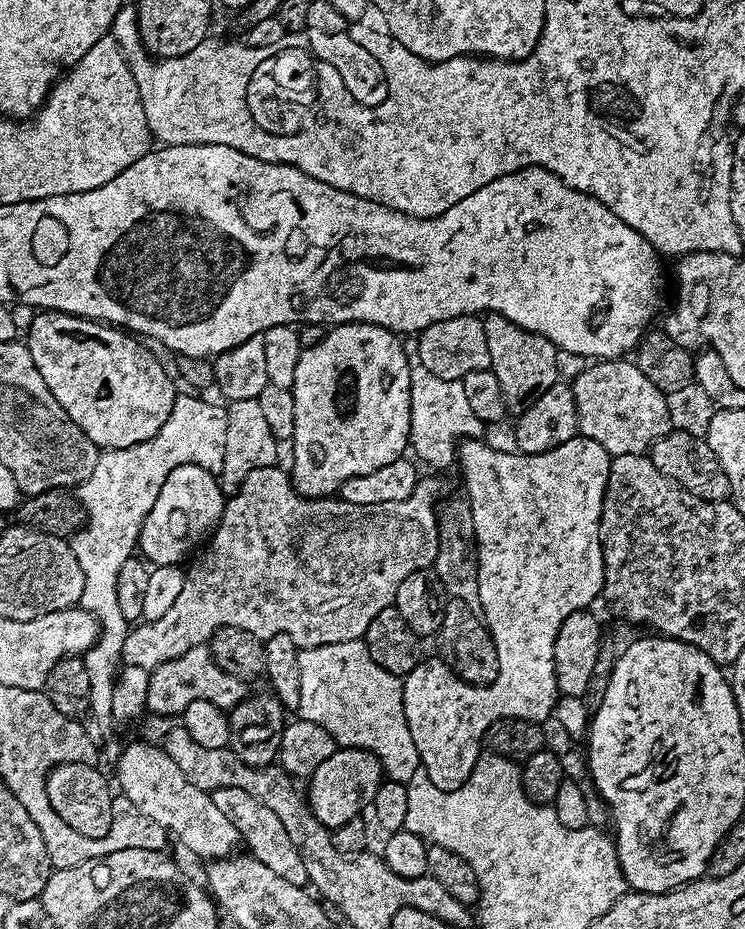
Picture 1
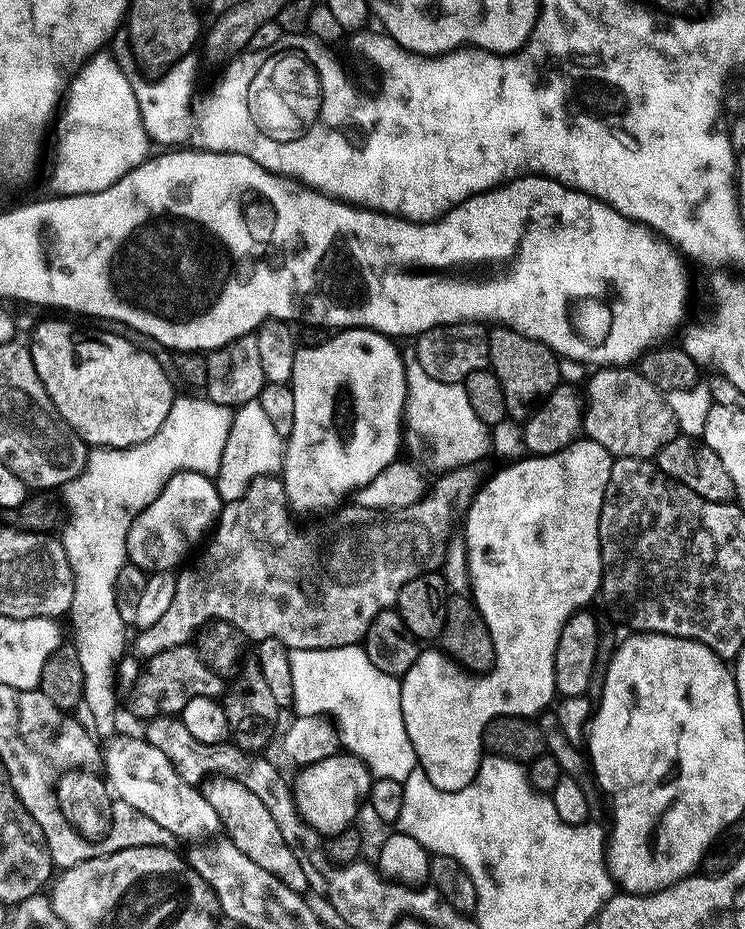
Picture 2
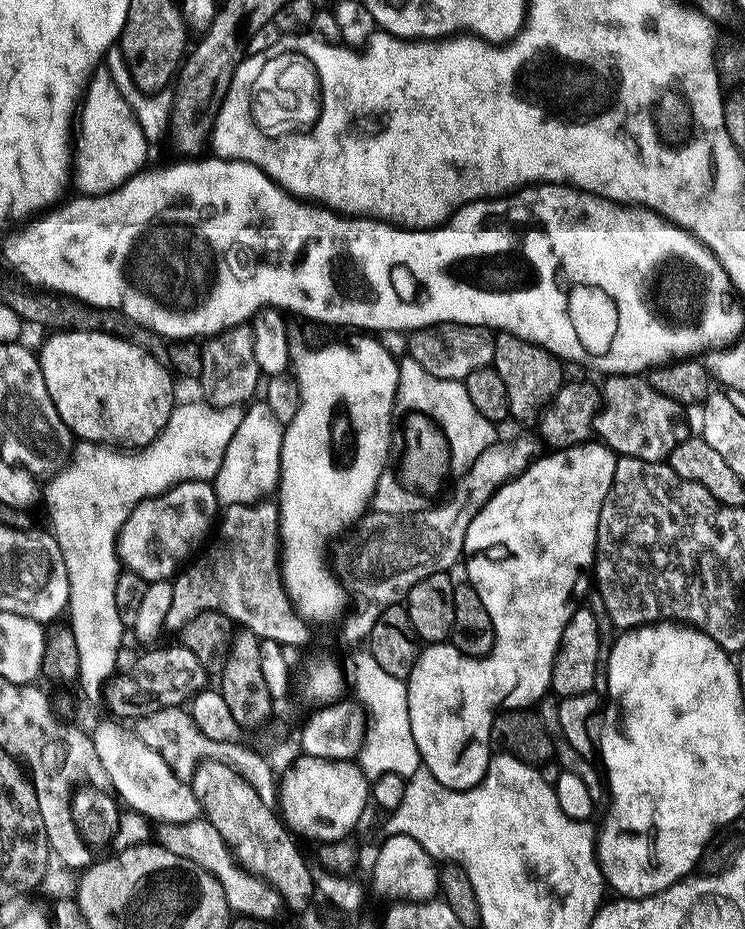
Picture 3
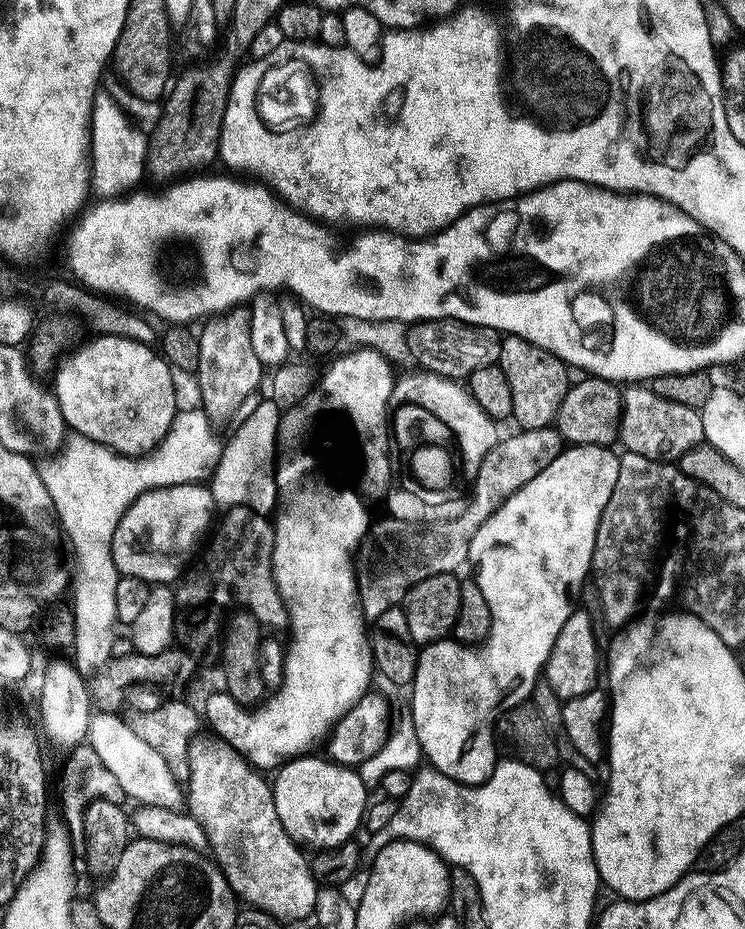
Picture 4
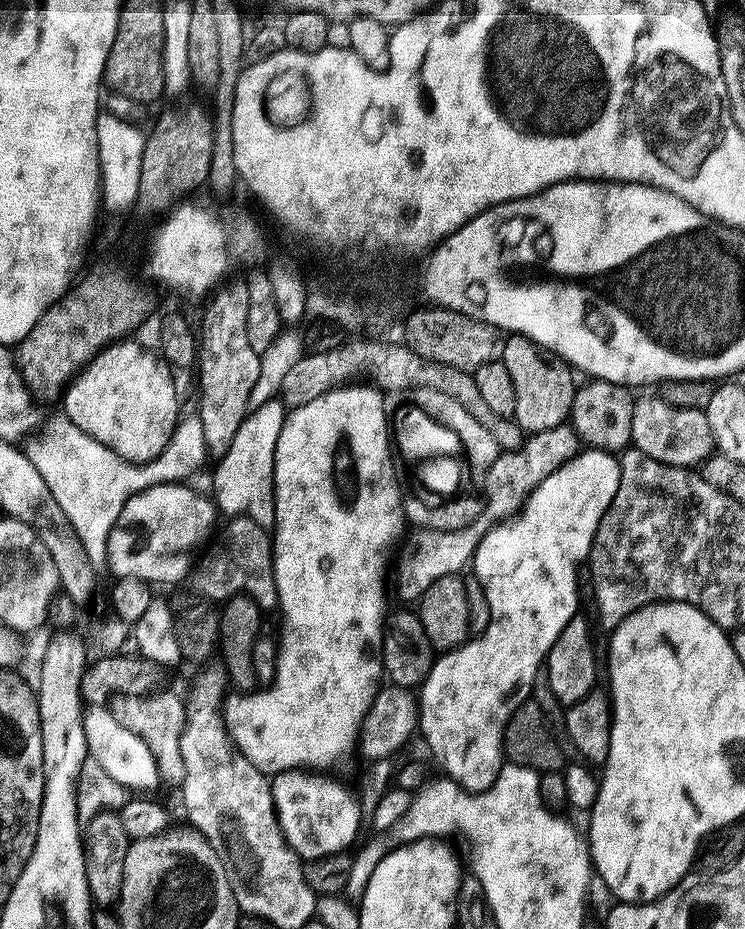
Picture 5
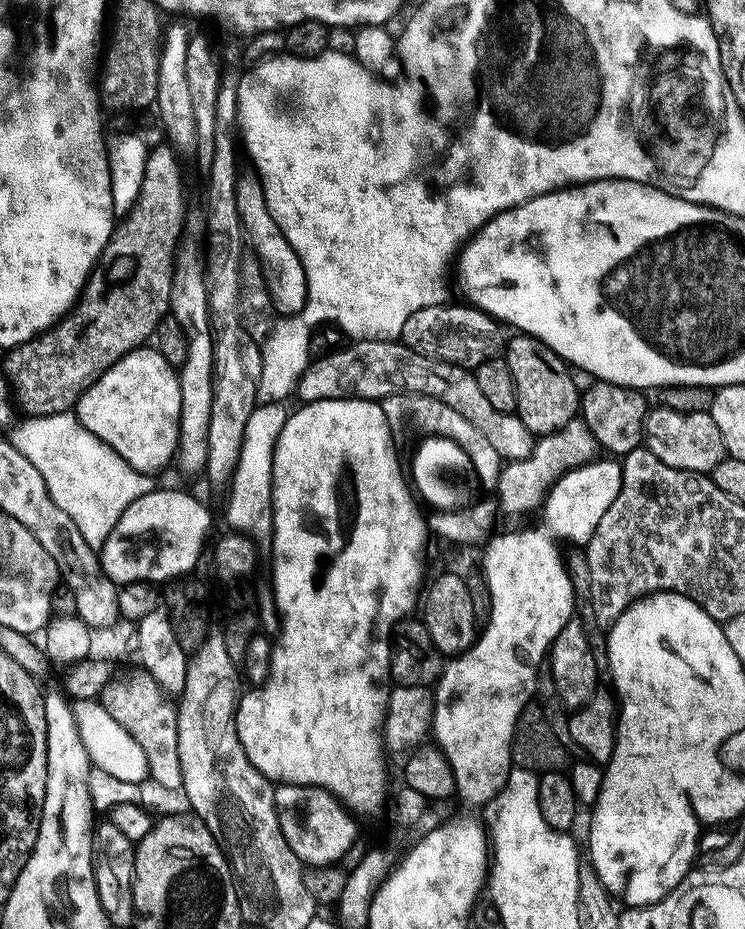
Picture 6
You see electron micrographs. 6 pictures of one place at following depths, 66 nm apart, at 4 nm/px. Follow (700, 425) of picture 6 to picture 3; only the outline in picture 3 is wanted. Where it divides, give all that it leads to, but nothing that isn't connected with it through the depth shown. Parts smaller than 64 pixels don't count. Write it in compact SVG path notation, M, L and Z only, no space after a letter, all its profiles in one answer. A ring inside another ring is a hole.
M612 374L605 380L608 381L602 384L603 406L599 415L596 416L595 435L620 456L642 458L646 462L655 464L667 461L671 452L690 435L688 424L684 421L685 405L674 402L670 398L662 398L658 390L649 386L647 379L636 374Z

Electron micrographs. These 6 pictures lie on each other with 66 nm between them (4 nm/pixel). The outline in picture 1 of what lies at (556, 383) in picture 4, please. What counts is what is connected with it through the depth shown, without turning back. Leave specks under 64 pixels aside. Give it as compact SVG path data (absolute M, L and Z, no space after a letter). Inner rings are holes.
M488 314L483 317L486 330L486 347L490 349L492 373L498 378L502 386L502 394L506 398L509 413L525 412L528 405L536 400L550 386L554 386L560 379L560 360L558 349L542 334L526 330L505 316Z

